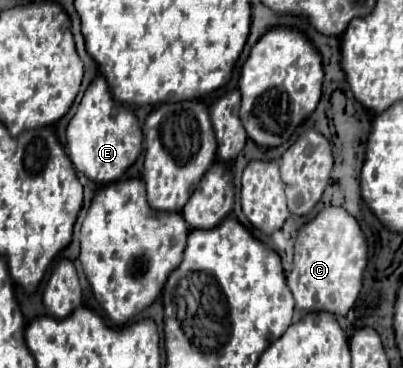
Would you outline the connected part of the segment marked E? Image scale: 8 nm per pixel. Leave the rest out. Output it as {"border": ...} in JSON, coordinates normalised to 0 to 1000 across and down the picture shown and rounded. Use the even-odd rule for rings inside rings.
{"border":[[[238,207],[169,337],[164,380],[169,424],[194,467],[203,467],[238,500],[278,500],[298,489],[303,473],[342,435],[357,370],[347,342],[337,342],[333,304],[318,288],[278,272],[263,217],[253,207]]]}

